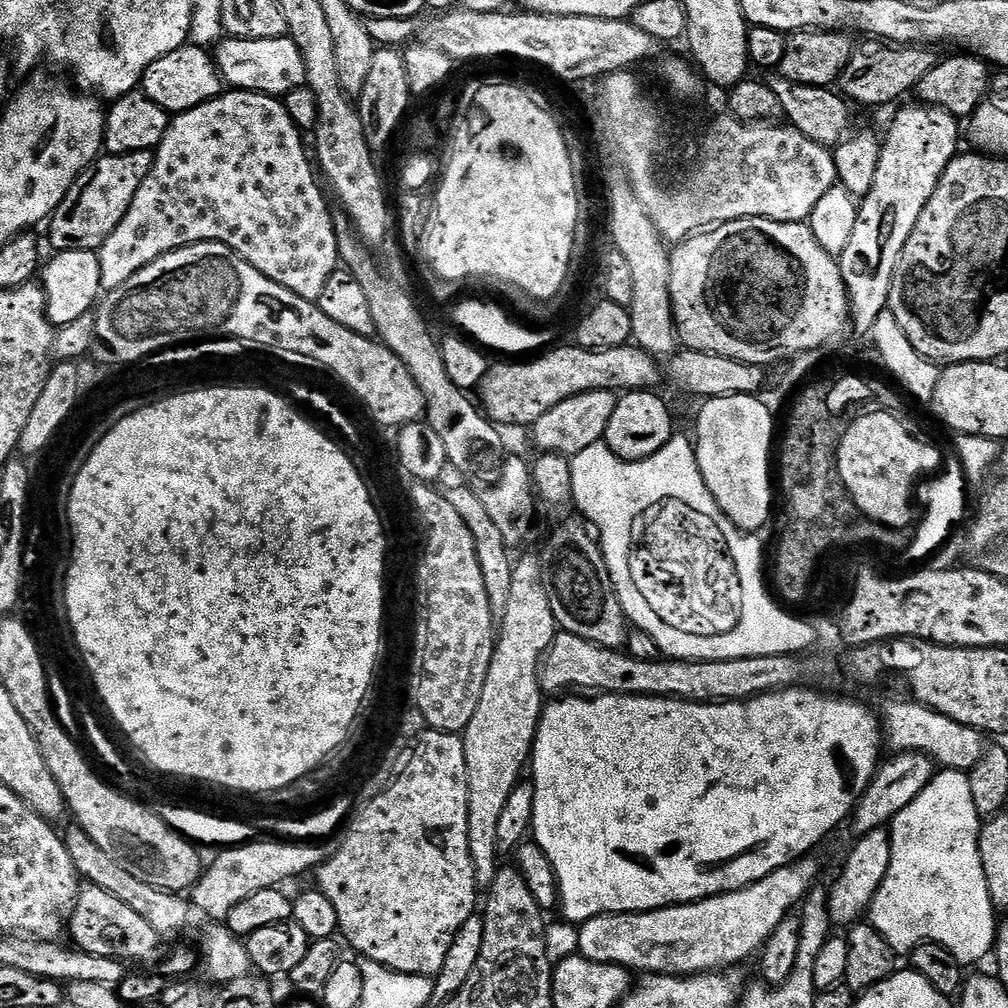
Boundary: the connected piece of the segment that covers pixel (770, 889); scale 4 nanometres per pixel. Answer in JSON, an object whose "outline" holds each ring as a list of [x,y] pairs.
{"outline":[[[813,858],[796,860],[792,864],[774,870],[766,878],[746,886],[742,890],[727,892],[721,896],[711,896],[705,900],[695,900],[689,904],[675,904],[669,908],[659,908],[649,912],[604,912],[579,925],[579,955],[590,962],[621,964],[623,968],[636,974],[663,974],[665,976],[695,976],[697,972],[715,972],[743,965],[747,956],[755,957],[764,947],[766,938],[774,934],[778,922],[801,903],[817,883],[816,875],[820,864]]]}

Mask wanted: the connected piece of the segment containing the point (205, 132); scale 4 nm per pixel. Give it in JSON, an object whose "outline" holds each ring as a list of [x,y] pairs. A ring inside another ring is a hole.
{"outline":[[[228,90],[204,104],[200,104],[194,110],[173,115],[159,148],[155,149],[150,174],[146,174],[146,182],[142,182],[142,186],[138,186],[138,194],[134,194],[134,202],[130,202],[130,210],[126,210],[126,218],[122,218],[122,222],[118,222],[118,230],[114,230],[114,234],[110,234],[110,238],[106,238],[106,242],[98,249],[102,266],[101,289],[104,292],[114,291],[118,286],[122,286],[122,282],[130,282],[130,278],[134,278],[134,274],[138,274],[138,270],[150,266],[150,262],[154,262],[174,250],[184,248],[187,244],[218,242],[230,246],[230,250],[234,250],[242,259],[250,262],[250,266],[254,266],[254,270],[258,270],[262,274],[266,274],[266,278],[278,282],[278,286],[286,286],[286,290],[298,294],[298,298],[316,301],[318,294],[322,294],[322,286],[326,286],[326,278],[330,278],[330,274],[335,272],[340,264],[340,255],[332,221],[334,212],[333,209],[328,209],[329,197],[318,179],[318,172],[310,159],[309,149],[308,152],[304,149],[303,139],[305,140],[305,137],[290,118],[283,103],[277,97],[264,96],[261,92]]]}

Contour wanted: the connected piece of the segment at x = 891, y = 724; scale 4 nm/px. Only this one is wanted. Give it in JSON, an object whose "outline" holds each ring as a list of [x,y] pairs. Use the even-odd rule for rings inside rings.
{"outline":[[[907,702],[908,704],[888,704],[882,711],[882,736],[893,749],[893,753],[901,752],[920,752],[923,756],[929,756],[933,765],[939,766],[941,769],[952,768],[955,772],[969,772],[978,762],[978,758],[982,758],[986,747],[985,733],[978,731],[970,726],[962,726],[958,722],[954,722],[950,718],[946,718],[942,714],[938,714],[934,710],[930,710],[925,704],[917,704],[915,702]]]}

